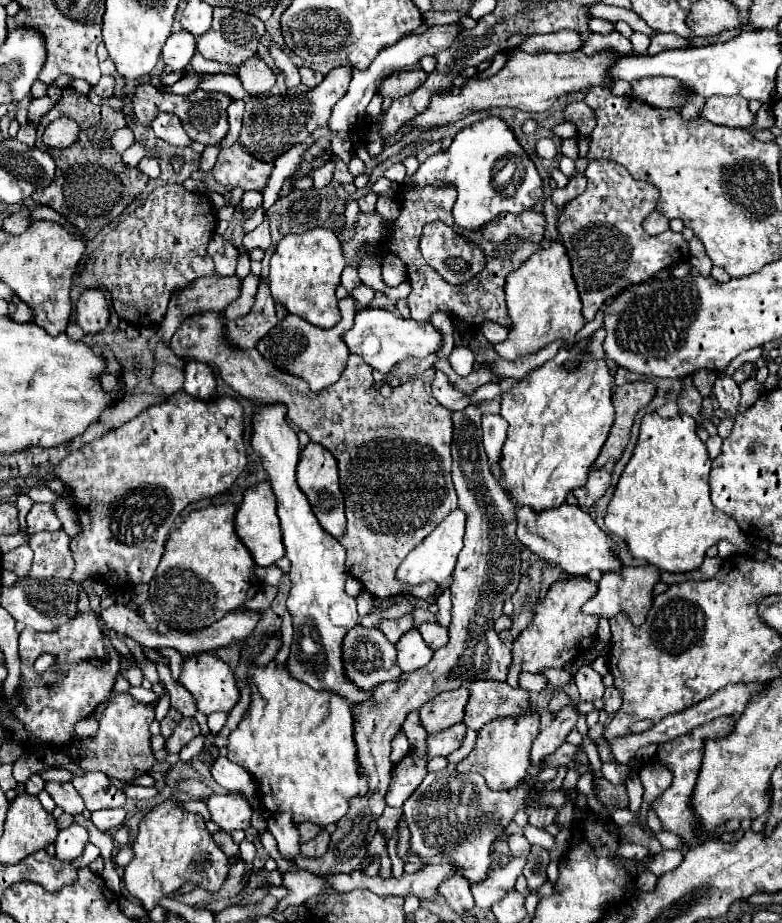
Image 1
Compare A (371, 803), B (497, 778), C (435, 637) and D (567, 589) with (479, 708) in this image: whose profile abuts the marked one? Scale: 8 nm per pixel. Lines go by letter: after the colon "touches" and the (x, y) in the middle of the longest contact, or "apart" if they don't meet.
A: touches (485, 680)
B: touches (505, 716)
C: apart
D: touches (510, 685)

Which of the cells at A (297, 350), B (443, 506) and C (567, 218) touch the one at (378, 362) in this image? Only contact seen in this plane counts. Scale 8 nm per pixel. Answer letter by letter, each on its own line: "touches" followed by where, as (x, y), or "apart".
A: touches (347, 329)
B: touches (362, 359)
C: apart

